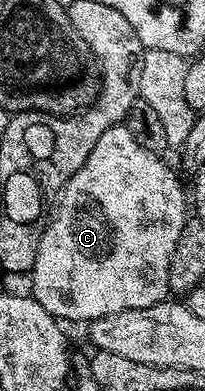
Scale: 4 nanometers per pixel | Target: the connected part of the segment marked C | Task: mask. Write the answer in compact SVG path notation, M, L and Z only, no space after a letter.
M119 123L108 131L104 131L104 135L100 135L100 139L96 139L96 147L92 147L92 155L88 155L88 159L84 159L84 167L80 167L80 171L76 171L76 175L72 175L72 179L68 179L68 183L63 187L61 193L57 194L58 206L55 207L54 214L49 214L46 229L42 232L42 238L36 251L34 267L28 274L28 280L30 280L31 287L34 288L31 289L32 295L38 300L40 307L44 307L44 311L57 317L59 322L83 321L83 323L89 323L122 311L147 309L167 300L170 293L170 284L168 283L170 260L180 243L180 235L188 220L188 214L186 214L186 209L188 213L188 193L187 190L186 193L182 190L181 179L161 161L162 159L159 154L140 147L136 139L133 138L128 125Z

